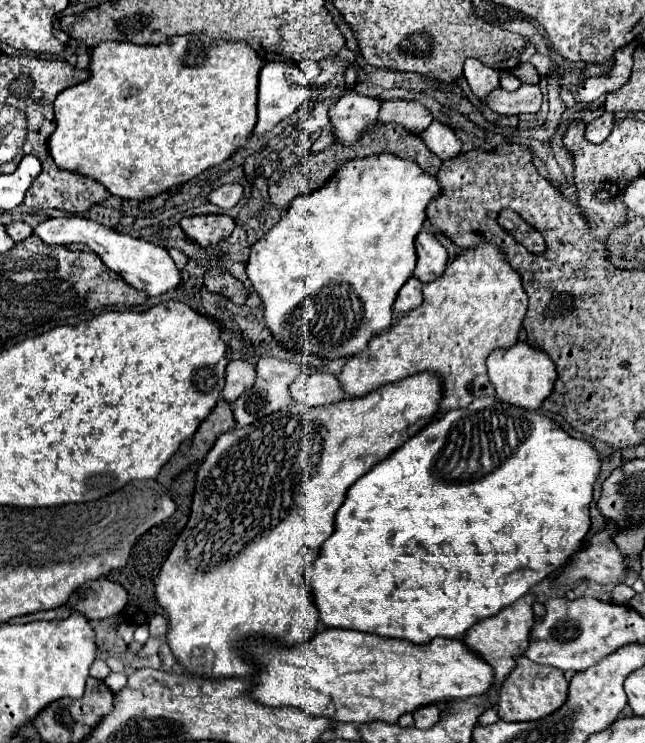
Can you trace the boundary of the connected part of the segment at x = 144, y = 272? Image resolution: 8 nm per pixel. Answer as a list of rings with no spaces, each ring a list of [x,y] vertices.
[[[61,216],[61,218],[49,218],[45,222],[41,222],[39,226],[35,226],[35,234],[45,242],[45,244],[87,244],[91,246],[91,250],[103,260],[103,264],[117,272],[119,276],[123,276],[125,282],[129,282],[131,286],[135,286],[137,290],[145,290],[149,296],[159,296],[163,292],[173,290],[179,284],[179,270],[175,268],[171,256],[167,254],[165,248],[155,246],[147,240],[139,240],[139,238],[131,238],[119,232],[113,232],[107,226],[101,226],[99,222],[81,218],[81,216]]]

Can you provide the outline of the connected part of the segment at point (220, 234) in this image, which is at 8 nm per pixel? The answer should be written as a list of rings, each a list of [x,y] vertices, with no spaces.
[[[203,214],[181,220],[185,234],[201,246],[215,246],[235,230],[235,220],[225,214]]]

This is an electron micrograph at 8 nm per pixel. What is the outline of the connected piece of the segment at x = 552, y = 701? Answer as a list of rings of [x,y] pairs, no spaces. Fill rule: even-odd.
[[[521,656],[517,660],[517,668],[515,672],[511,672],[501,690],[499,690],[499,702],[497,702],[497,714],[499,720],[517,720],[517,722],[525,722],[525,720],[541,720],[547,714],[555,712],[567,698],[567,686],[569,682],[565,680],[563,672],[553,668],[553,666],[541,666],[535,664],[531,660],[527,660],[525,656]]]

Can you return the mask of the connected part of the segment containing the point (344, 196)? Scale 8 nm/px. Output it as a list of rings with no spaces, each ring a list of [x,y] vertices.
[[[395,154],[355,158],[337,168],[317,192],[297,196],[285,216],[251,246],[247,274],[265,306],[265,322],[285,348],[329,360],[367,348],[371,336],[391,326],[391,306],[399,288],[413,276],[415,238],[427,222],[427,206],[441,196],[437,178]]]

